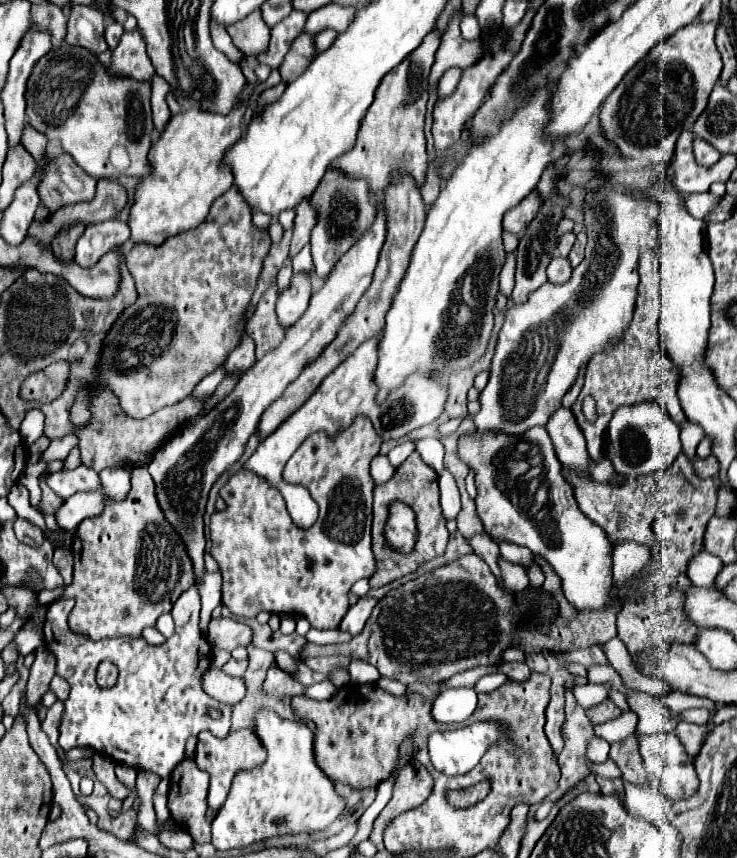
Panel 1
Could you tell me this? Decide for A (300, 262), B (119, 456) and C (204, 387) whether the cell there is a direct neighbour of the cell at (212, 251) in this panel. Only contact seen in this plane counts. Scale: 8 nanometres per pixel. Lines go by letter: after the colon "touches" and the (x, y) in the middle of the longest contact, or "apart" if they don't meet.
A: apart
B: touches (148, 415)
C: touches (205, 376)

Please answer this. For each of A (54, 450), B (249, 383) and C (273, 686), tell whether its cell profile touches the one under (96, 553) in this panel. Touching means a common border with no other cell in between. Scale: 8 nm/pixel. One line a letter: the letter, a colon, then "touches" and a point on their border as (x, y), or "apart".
A: apart
B: touches (171, 525)
C: apart

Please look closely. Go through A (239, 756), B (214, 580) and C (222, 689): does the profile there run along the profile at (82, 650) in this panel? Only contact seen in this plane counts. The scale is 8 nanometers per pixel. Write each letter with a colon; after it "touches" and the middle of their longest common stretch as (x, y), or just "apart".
A: touches (213, 734)
B: touches (200, 610)
C: touches (211, 695)

